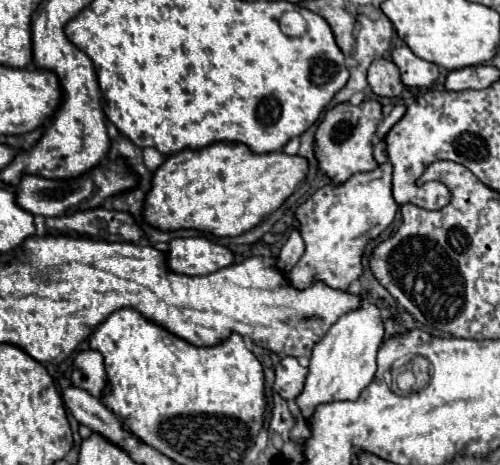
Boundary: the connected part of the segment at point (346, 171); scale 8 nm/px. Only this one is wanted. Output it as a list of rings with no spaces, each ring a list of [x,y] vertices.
[[[364,99],[360,105],[338,103],[324,115],[316,131],[316,157],[318,157],[320,169],[332,179],[332,183],[344,183],[354,173],[372,171],[378,167],[372,155],[374,151],[372,137],[376,133],[380,119],[382,119],[382,105],[374,99]]]

